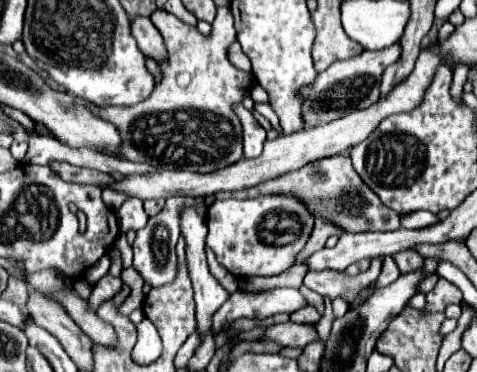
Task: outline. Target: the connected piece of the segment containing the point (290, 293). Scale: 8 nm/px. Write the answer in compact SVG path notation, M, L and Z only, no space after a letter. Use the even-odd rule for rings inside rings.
M273 288L259 294L247 294L237 290L229 300L213 314L211 330L219 332L225 324L237 318L267 318L279 312L295 312L307 302L297 288Z

